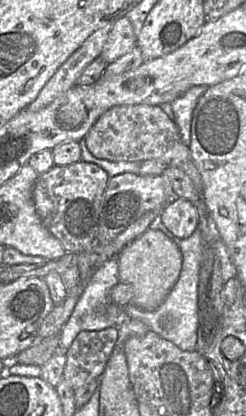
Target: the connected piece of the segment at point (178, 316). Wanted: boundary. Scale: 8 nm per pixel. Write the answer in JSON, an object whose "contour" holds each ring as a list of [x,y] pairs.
{"contour":[[[198,228],[186,239],[174,238],[173,241],[178,246],[182,254],[182,268],[175,288],[169,299],[152,312],[137,307],[129,307],[128,316],[133,319],[138,319],[144,324],[135,320],[126,319],[118,327],[118,337],[116,348],[122,348],[125,341],[131,337],[140,337],[148,331],[153,331],[161,338],[172,342],[174,345],[184,351],[195,351],[197,346],[197,328],[198,328],[198,313],[197,313],[197,298],[198,298],[198,277],[201,262],[203,259],[203,240]]]}

